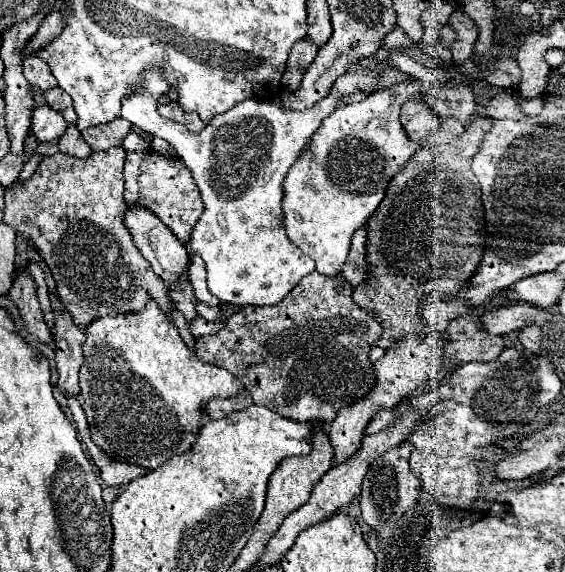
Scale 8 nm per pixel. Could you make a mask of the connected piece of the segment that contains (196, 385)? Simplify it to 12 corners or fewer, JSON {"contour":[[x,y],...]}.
{"contour":[[149,299],[85,329],[93,443],[157,469],[243,391]]}

